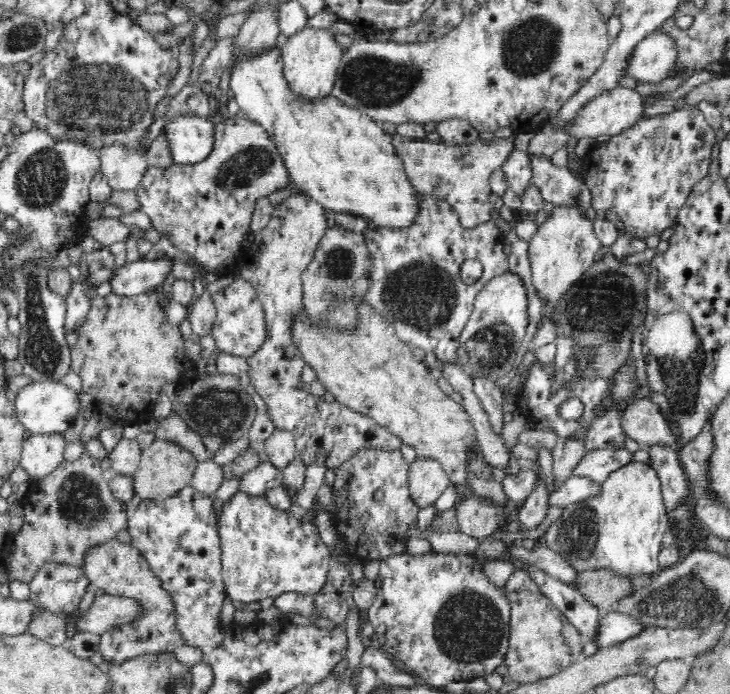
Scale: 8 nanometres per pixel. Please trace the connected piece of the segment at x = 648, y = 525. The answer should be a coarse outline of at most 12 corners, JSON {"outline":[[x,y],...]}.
{"outline":[[634,462],[586,500],[596,566],[659,574],[672,525],[657,470]]}

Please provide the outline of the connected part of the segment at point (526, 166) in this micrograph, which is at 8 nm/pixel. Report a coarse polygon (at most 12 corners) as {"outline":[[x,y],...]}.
{"outline":[[513,150],[502,169],[522,198],[534,185],[532,161]]}

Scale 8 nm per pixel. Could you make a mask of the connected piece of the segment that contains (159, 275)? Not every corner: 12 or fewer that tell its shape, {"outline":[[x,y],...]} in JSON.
{"outline":[[164,255],[118,265],[109,280],[120,298],[150,293],[172,267]]}

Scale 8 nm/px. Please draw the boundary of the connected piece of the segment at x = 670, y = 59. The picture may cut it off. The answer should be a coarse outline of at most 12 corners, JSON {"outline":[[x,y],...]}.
{"outline":[[660,30],[638,44],[629,74],[660,83],[675,74],[676,37]]}

